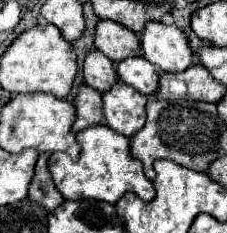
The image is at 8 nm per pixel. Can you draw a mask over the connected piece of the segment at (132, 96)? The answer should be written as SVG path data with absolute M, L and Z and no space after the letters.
M117 82L117 86L103 94L103 122L111 130L131 138L145 126L145 104L147 96L125 82Z

